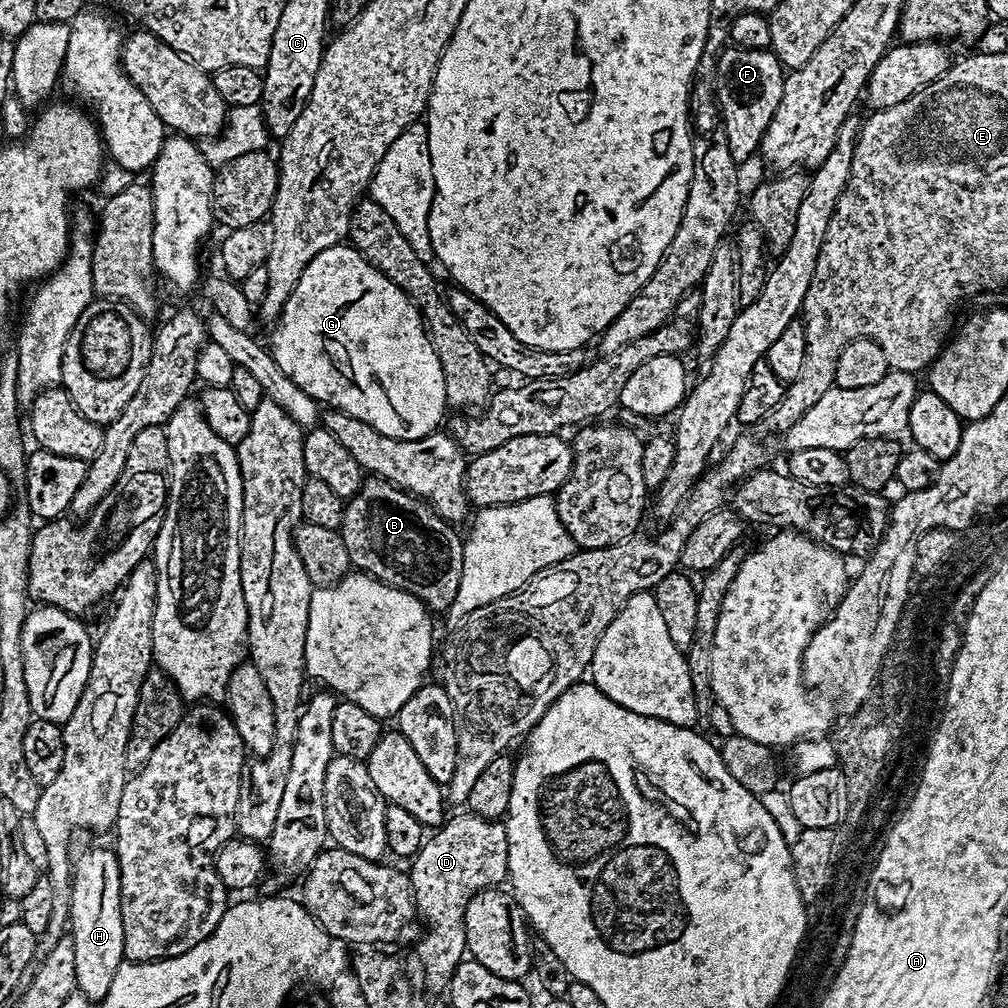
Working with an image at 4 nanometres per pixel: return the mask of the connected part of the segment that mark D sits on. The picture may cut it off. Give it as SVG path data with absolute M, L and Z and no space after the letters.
M467 810L461 816L445 819L425 839L411 861L410 875L412 893L416 899L419 919L428 923L428 933L416 944L416 956L424 967L424 976L432 984L451 985L452 975L466 956L466 934L464 933L464 915L472 898L485 888L503 885L508 880L508 830L500 820L487 820Z

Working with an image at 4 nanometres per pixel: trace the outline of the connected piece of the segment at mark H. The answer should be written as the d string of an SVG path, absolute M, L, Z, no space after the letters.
M92 848L75 857L68 903L70 939L74 946L76 992L90 1001L106 998L114 974L125 963L120 913L120 871L115 851Z

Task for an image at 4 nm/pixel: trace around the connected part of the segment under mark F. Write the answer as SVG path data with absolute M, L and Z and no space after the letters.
M728 46L716 57L716 105L720 107L720 122L730 142L730 154L734 154L737 162L757 155L770 118L774 118L774 110L778 110L785 75L780 59L766 48Z

